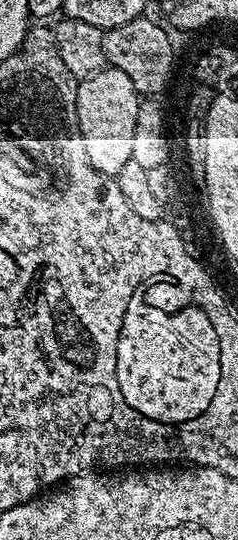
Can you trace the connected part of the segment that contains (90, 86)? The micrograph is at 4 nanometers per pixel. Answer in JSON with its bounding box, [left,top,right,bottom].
[75,66,141,177]

